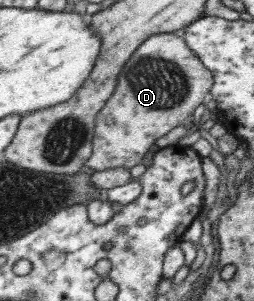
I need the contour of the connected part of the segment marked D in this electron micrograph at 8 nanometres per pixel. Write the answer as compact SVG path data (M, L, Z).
M172 33L156 34L146 38L124 63L114 94L107 98L103 108L96 113L91 140L92 152L84 165L94 171L114 167L130 169L136 166L156 138L164 136L166 132L180 125L184 119L191 118L194 108L208 98L213 82L211 72L200 63L196 54L192 54L192 50L188 49L182 38Z

